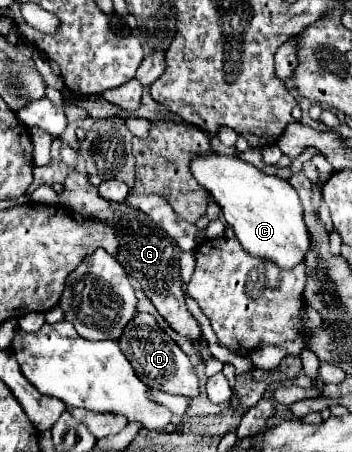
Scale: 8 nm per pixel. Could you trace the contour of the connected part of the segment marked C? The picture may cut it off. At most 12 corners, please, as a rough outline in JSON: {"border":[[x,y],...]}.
{"border":[[239,156],[191,174],[247,252],[289,270],[309,232],[287,180]]}

